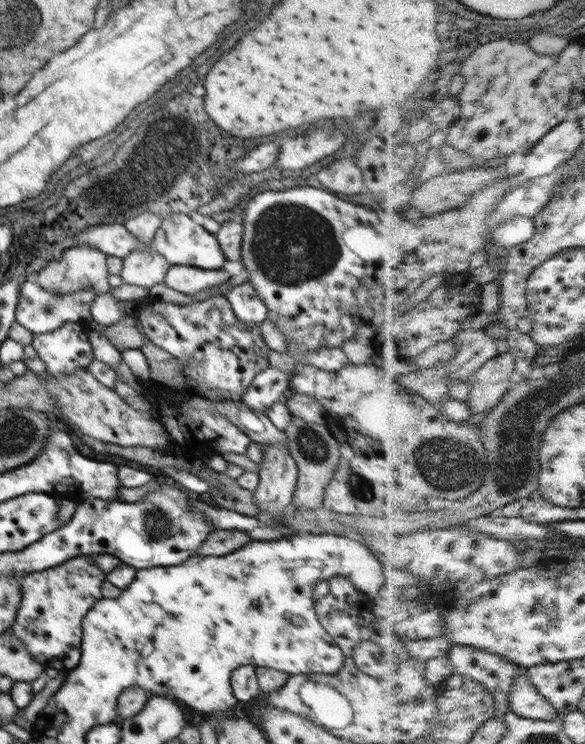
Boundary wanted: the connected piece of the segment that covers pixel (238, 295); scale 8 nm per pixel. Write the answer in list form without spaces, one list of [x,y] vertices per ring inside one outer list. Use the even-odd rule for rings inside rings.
[[[244,282],[230,288],[225,297],[229,300],[234,314],[238,320],[254,326],[264,322],[268,316],[266,304],[258,298],[252,284]]]

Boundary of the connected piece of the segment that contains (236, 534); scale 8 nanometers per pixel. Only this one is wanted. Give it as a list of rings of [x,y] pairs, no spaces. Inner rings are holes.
[[[215,528],[200,546],[198,556],[224,556],[252,541],[253,538],[244,531]]]

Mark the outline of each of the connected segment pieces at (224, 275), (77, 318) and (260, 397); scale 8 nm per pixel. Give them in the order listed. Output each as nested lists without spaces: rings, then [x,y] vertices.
[[[171,265],[164,282],[184,294],[194,294],[204,288],[227,282],[230,274],[223,268],[204,270],[195,266]]]
[[[25,280],[22,286],[20,286],[20,292],[18,292],[15,321],[28,328],[33,334],[52,332],[52,330],[60,328],[64,322],[76,322],[76,324],[80,324],[82,321],[90,321],[92,320],[90,303],[92,303],[92,299],[96,295],[98,295],[98,292],[86,288],[84,290],[76,290],[76,292],[60,298],[49,290],[44,290],[38,283]]]
[[[268,365],[254,378],[249,390],[241,397],[242,402],[254,411],[266,414],[270,406],[284,397],[284,392],[289,388],[289,376],[285,371]]]

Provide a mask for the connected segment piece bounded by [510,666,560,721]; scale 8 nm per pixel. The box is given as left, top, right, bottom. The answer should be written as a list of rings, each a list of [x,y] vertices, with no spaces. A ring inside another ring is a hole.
[[[521,666],[520,675],[510,694],[512,708],[527,719],[556,720],[560,716],[560,711],[534,684],[529,670]]]

